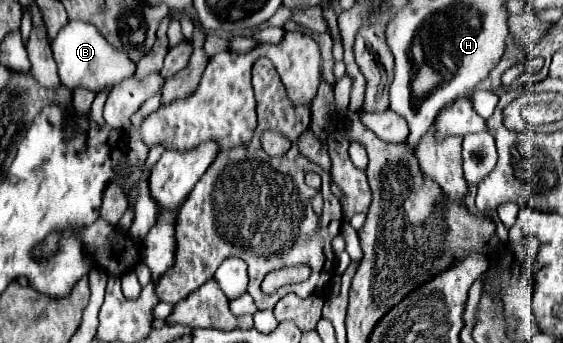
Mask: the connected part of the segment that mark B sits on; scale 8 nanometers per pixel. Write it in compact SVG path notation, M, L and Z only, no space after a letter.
M68 21L52 39L52 53L58 65L60 83L68 89L84 87L96 93L108 87L110 83L120 83L122 79L134 75L134 63L128 61L128 57L118 49L112 49L112 45L104 41L98 29L84 21Z

